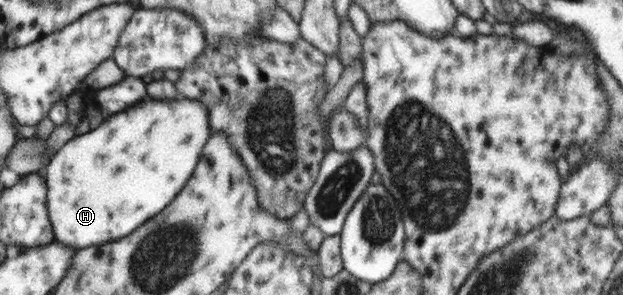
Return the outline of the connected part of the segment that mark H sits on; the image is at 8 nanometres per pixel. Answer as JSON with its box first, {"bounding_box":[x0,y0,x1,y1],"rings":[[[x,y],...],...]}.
{"bounding_box":[44,97,211,251],"rings":[[[183,97],[175,100],[145,98],[139,104],[109,116],[95,130],[72,137],[50,159],[44,172],[55,241],[75,251],[99,246],[127,236],[145,220],[159,214],[175,198],[175,194],[193,172],[203,146],[211,136],[210,124],[208,111],[197,100]]]}

